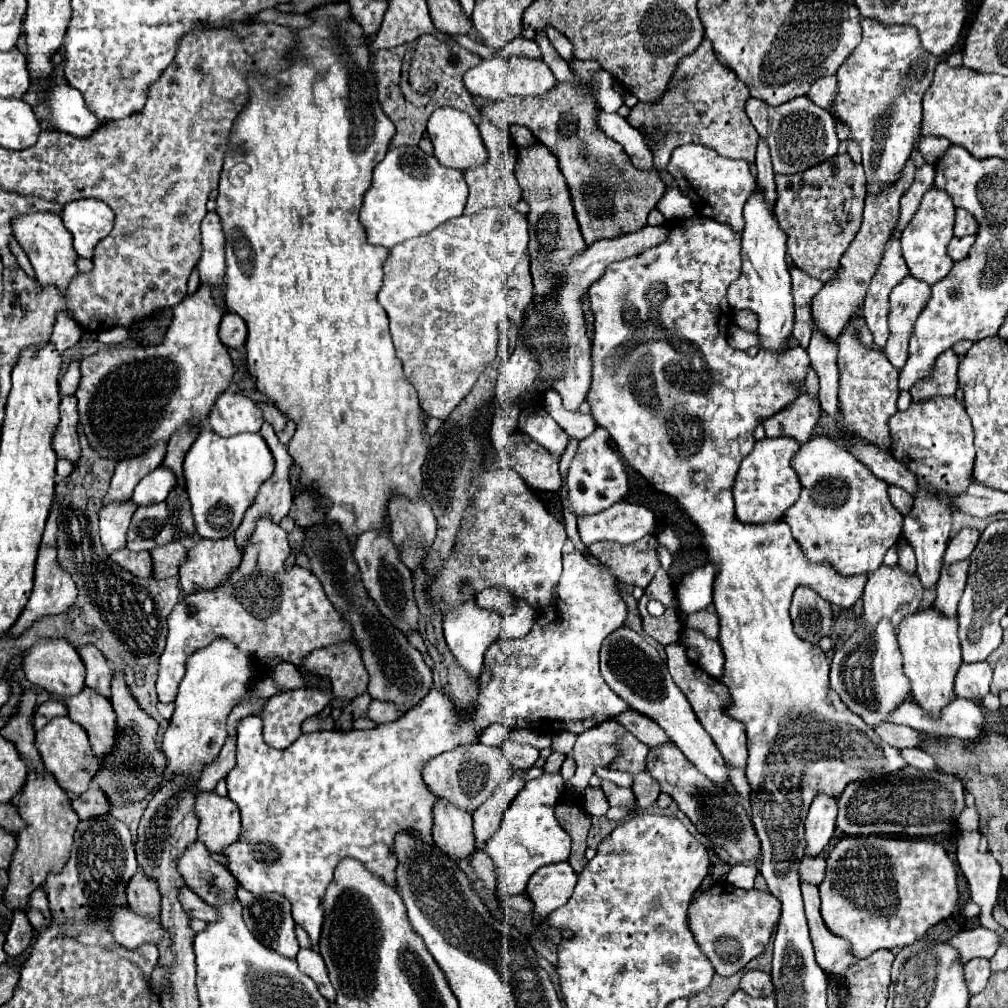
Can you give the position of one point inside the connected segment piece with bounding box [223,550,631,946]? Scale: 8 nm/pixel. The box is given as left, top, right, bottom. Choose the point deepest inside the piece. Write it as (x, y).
(332, 795)

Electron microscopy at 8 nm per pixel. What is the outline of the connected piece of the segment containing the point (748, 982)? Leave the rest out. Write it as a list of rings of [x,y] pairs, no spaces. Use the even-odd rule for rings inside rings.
[[[749,970],[743,974],[741,978],[741,990],[747,992],[749,996],[765,996],[767,992],[773,992],[773,984],[771,984],[771,974],[761,972],[761,970]]]

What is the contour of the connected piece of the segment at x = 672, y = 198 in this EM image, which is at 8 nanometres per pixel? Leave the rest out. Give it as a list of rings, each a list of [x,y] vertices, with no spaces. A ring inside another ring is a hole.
[[[659,172],[659,176],[667,184],[667,194],[657,204],[657,208],[665,216],[665,220],[683,220],[683,218],[695,216],[697,210],[695,210],[693,202],[681,194],[673,176],[669,172]]]

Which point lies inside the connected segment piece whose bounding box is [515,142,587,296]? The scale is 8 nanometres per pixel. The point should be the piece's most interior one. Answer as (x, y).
(554, 235)

